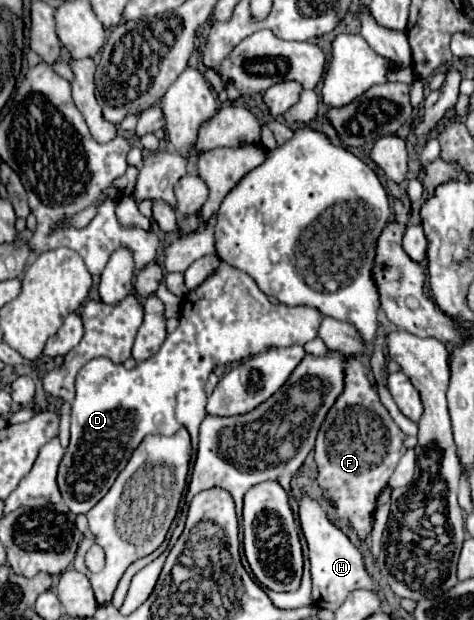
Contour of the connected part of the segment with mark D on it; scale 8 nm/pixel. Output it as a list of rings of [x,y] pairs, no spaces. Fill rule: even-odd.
[[[222,262],[218,270],[196,290],[188,292],[182,302],[182,314],[180,314],[180,326],[168,334],[162,348],[148,360],[140,362],[136,368],[126,370],[122,364],[114,364],[108,358],[96,358],[90,360],[76,376],[76,400],[72,402],[72,414],[70,414],[70,446],[60,462],[58,470],[58,486],[62,492],[64,504],[74,514],[86,514],[90,508],[94,508],[100,498],[110,490],[116,476],[124,470],[128,464],[128,458],[136,450],[136,446],[142,442],[146,434],[164,430],[166,434],[176,434],[176,430],[186,428],[192,436],[192,442],[196,444],[198,426],[206,418],[206,394],[204,384],[208,374],[218,364],[230,364],[236,360],[250,358],[254,354],[262,354],[270,348],[286,348],[286,346],[304,346],[306,342],[314,340],[318,336],[322,314],[314,308],[306,306],[284,306],[278,302],[272,302],[258,286],[256,282],[236,270],[234,266]]]

